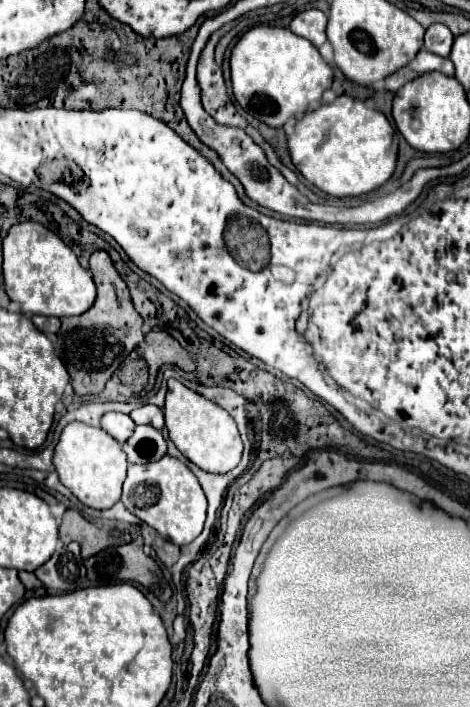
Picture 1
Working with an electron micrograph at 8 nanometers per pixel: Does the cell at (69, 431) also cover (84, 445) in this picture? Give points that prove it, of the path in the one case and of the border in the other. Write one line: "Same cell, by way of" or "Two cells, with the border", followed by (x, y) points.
Same cell, by way of (77, 438)

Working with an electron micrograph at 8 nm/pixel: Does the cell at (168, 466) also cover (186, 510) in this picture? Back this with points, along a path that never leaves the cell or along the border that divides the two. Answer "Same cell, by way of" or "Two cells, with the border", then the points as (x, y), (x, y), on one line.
Same cell, by way of (177, 514)

